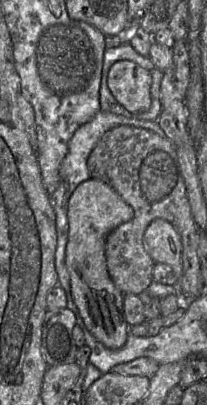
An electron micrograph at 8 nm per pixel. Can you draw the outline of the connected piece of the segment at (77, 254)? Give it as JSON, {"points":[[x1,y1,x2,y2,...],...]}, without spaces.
{"points":[[95,178,81,182,67,201,68,241,65,265,69,273,73,302,84,327,104,346,121,348,127,340,130,326,123,314,124,294,111,280,105,260,107,235,133,218,134,210,108,184]]}

